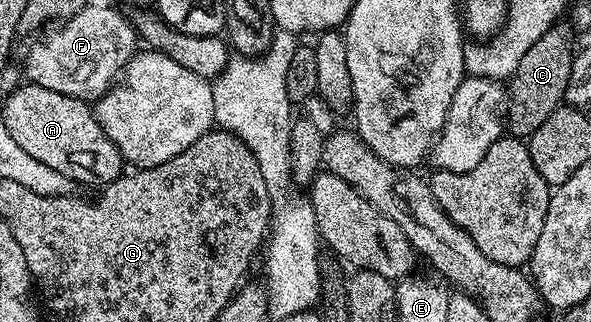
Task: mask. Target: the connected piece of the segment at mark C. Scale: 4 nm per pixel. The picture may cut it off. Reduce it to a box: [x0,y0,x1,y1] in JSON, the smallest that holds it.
[507,26,575,138]

